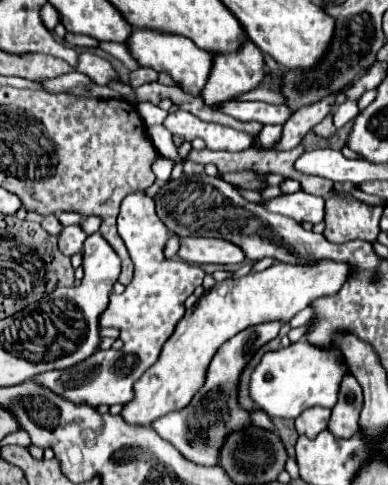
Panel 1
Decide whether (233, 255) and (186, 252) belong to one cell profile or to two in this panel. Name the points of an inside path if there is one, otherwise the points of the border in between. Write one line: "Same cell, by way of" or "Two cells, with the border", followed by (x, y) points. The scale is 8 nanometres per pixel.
Same cell, by way of (207, 257)

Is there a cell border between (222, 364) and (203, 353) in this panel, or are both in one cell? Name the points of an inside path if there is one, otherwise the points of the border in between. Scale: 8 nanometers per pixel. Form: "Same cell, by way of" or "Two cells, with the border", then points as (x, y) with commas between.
Two cells, with the border (196, 395), (205, 384), (207, 369), (219, 347), (223, 346), (231, 337), (243, 331)

